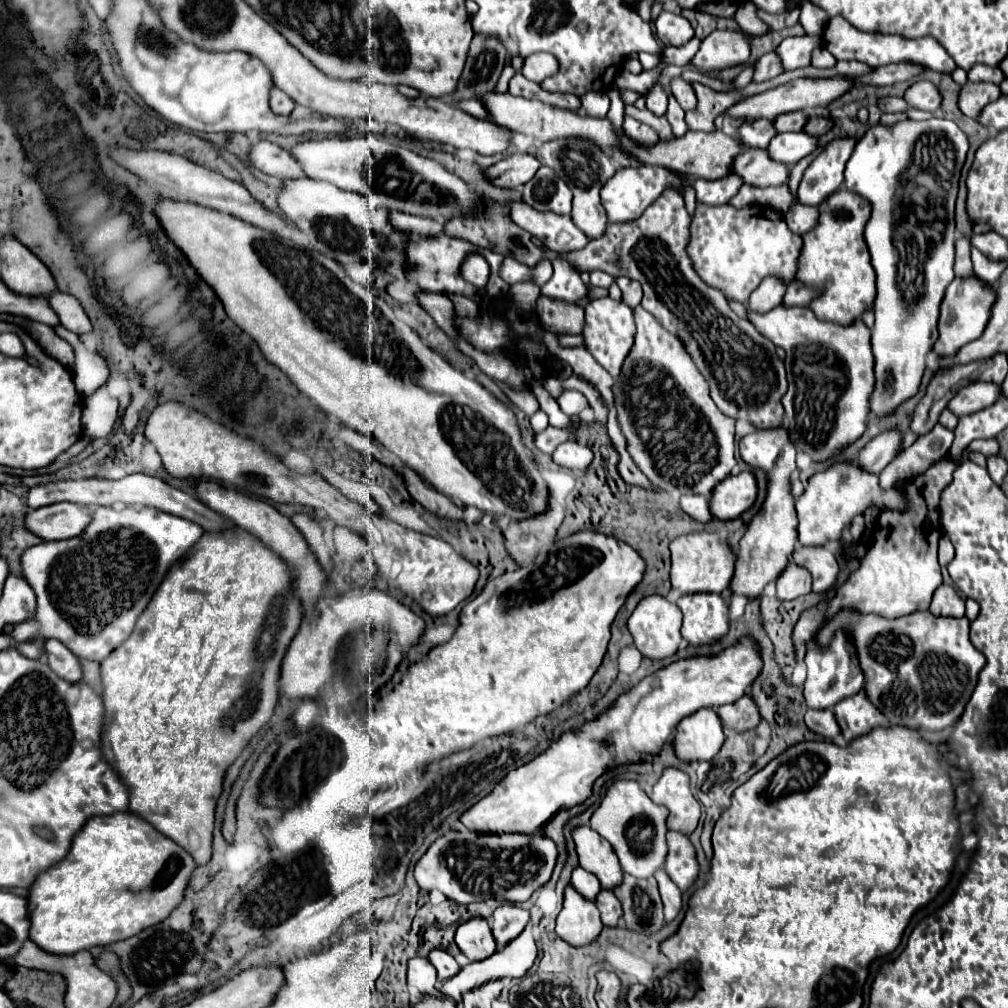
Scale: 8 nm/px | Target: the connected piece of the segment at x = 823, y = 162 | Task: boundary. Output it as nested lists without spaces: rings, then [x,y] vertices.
[[[855,137],[835,139],[825,151],[807,167],[797,189],[797,201],[803,205],[819,205],[827,195],[837,191],[843,183],[845,163],[855,147]]]

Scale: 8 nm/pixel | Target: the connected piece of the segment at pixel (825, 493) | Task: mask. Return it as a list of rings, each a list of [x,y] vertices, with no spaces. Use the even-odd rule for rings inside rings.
[[[837,461],[823,473],[815,473],[807,481],[805,493],[797,499],[795,509],[799,517],[799,541],[801,545],[823,545],[825,541],[837,541],[843,527],[847,527],[853,517],[861,515],[869,505],[883,507],[905,507],[901,495],[895,491],[879,491],[875,473],[865,471],[855,461]]]

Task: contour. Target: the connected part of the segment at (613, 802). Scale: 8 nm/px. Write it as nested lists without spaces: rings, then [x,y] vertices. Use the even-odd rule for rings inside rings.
[[[619,779],[607,789],[601,805],[593,811],[591,827],[613,845],[613,851],[617,853],[625,873],[645,879],[661,869],[665,863],[665,819],[667,807],[653,803],[637,781]]]

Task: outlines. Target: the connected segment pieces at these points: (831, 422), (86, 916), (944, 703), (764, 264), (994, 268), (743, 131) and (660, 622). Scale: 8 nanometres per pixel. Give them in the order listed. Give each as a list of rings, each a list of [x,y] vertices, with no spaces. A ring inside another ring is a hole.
[[[783,305],[763,315],[749,311],[749,319],[765,337],[785,349],[789,391],[781,403],[797,449],[809,453],[813,461],[823,461],[859,439],[875,391],[875,357],[869,327],[861,319],[851,325],[821,321],[809,307]]]
[[[125,811],[107,817],[93,817],[75,835],[65,859],[39,873],[29,887],[29,939],[51,955],[71,955],[97,945],[105,947],[127,939],[163,921],[173,911],[173,907],[183,897],[183,889],[193,869],[193,859],[181,847],[177,847],[177,843],[159,835],[147,821],[139,819],[137,815]]]
[[[843,611],[831,627],[823,629],[819,641],[827,643],[831,631],[839,625],[851,629],[871,703],[875,703],[893,725],[915,731],[941,731],[951,727],[963,713],[977,685],[977,675],[985,665],[985,657],[969,641],[967,617],[941,617],[931,611],[919,611],[885,619]]]
[[[697,203],[693,219],[691,219],[691,245],[687,247],[687,255],[693,263],[695,273],[711,287],[719,289],[727,299],[735,299],[739,303],[745,303],[749,299],[749,293],[765,279],[765,277],[779,277],[785,285],[789,285],[795,277],[795,259],[801,251],[801,237],[787,229],[787,223],[783,215],[779,215],[775,209],[765,205],[753,205],[735,209],[733,205],[703,205]]]
[[[971,248],[971,259],[973,259],[973,271],[975,275],[979,275],[979,279],[995,285],[999,275],[1003,273],[1003,269],[1007,267],[1007,263],[995,263],[995,261],[989,261],[985,255],[981,255],[976,248]]]
[[[755,119],[755,121],[745,121],[737,129],[739,141],[743,147],[767,147],[767,143],[777,135],[771,127],[771,121],[767,119]]]
[[[661,595],[643,597],[627,621],[633,641],[635,641],[637,649],[641,651],[641,655],[645,655],[649,659],[665,659],[665,657],[675,655],[675,651],[679,649],[679,643],[681,643],[681,633],[679,633],[681,617],[683,615],[681,615],[679,607],[669,603],[665,597],[661,597]]]

